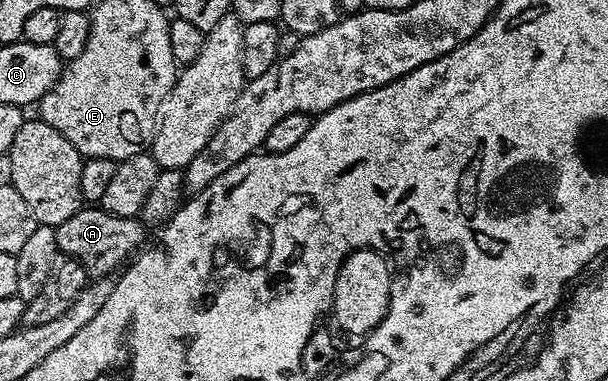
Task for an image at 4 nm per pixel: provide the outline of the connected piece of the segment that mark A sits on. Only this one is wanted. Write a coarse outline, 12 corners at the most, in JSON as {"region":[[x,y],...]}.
{"region":[[83,207],[55,225],[59,254],[109,277],[143,248],[138,217]]}

